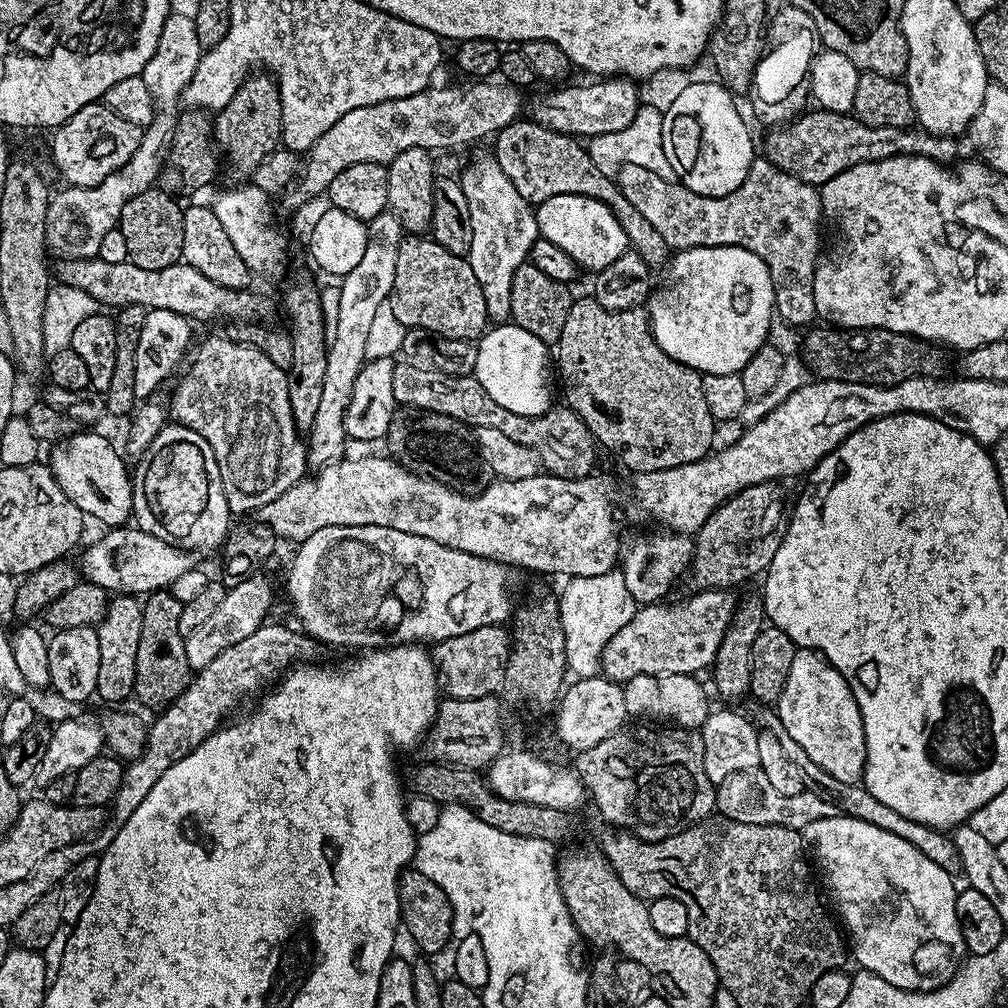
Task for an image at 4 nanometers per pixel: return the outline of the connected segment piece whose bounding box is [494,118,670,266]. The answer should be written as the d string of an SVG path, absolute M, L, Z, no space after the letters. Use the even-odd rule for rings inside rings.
M521 118L497 132L494 143L494 155L503 173L531 205L539 206L558 194L594 198L616 215L622 230L626 230L631 251L642 254L649 266L669 263L670 249L662 234L658 234L658 230L654 230L654 226L650 226L650 222L638 214L635 206L622 194L619 183L594 166L594 158L590 158L587 147L577 137L556 133L544 125L533 123L531 119Z

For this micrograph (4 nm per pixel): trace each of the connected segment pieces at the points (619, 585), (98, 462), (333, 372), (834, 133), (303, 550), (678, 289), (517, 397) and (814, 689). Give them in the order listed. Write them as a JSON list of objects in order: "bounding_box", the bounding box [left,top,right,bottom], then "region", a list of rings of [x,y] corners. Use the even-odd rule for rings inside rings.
[{"bounding_box":[557,568,638,680],"region":[[[616,568],[588,578],[571,577],[565,584],[557,604],[566,639],[568,669],[572,674],[588,680],[601,669],[600,656],[604,653],[606,642],[630,622],[638,605],[626,587],[623,571]]]},{"bounding_box":[50,432,133,526],"region":[[[80,432],[69,435],[61,439],[55,445],[56,449],[52,452],[50,467],[52,477],[62,486],[62,490],[72,499],[85,517],[101,520],[104,526],[124,526],[129,523],[133,515],[132,494],[133,489],[130,487],[130,472],[124,469],[125,457],[116,453],[116,448],[104,436],[99,436],[96,432]]]},{"bounding_box":[306,210,406,469],"region":[[[385,210],[372,220],[367,221],[368,241],[366,251],[350,274],[346,274],[338,284],[338,326],[336,333],[330,337],[328,357],[326,358],[326,382],[322,382],[322,399],[318,405],[318,415],[314,418],[314,426],[306,436],[308,464],[313,469],[327,468],[335,464],[345,455],[344,443],[349,443],[344,419],[354,391],[355,379],[358,378],[365,361],[366,338],[370,338],[370,325],[374,322],[374,314],[391,297],[394,286],[394,269],[398,262],[398,246],[406,235],[400,219]]]},{"bounding_box":[763,111,959,185],"region":[[[805,111],[787,126],[777,127],[764,140],[763,155],[784,172],[794,174],[807,184],[821,185],[830,182],[834,174],[850,170],[862,162],[874,162],[891,156],[925,156],[948,166],[959,154],[957,141],[950,136],[936,136],[919,127],[887,128],[870,126],[847,112]]]},{"bounding_box":[288,526,514,650],"region":[[[322,526],[322,530],[314,530],[310,538],[299,541],[297,548],[300,549],[297,550],[296,557],[292,560],[292,569],[288,572],[288,600],[292,603],[293,614],[296,615],[295,623],[321,645],[333,644],[336,648],[379,650],[395,648],[397,644],[428,642],[424,640],[439,642],[446,638],[458,638],[458,634],[470,634],[470,630],[478,630],[482,626],[507,625],[514,612],[512,592],[508,589],[509,569],[499,560],[487,560],[484,556],[466,554],[462,550],[442,546],[430,538],[406,534],[406,530],[390,530],[390,526]]]},{"bounding_box":[648,246,776,375],"region":[[[706,246],[705,248],[685,248],[677,251],[671,257],[670,269],[672,268],[672,277],[669,278],[668,284],[664,284],[655,289],[652,295],[648,297],[648,321],[652,327],[654,338],[658,342],[658,346],[662,346],[662,350],[666,350],[666,354],[670,354],[670,358],[674,358],[678,362],[682,362],[686,366],[690,366],[696,372],[703,375],[734,375],[741,372],[746,366],[746,362],[750,362],[750,358],[754,356],[756,351],[763,344],[769,343],[770,336],[768,331],[772,328],[772,320],[774,321],[774,313],[776,310],[776,291],[774,290],[774,282],[770,270],[766,266],[766,262],[762,258],[758,258],[758,254],[754,254],[750,250],[746,250],[742,246]]]},{"bounding_box":[474,322,553,417],"region":[[[502,322],[489,327],[477,341],[474,377],[494,402],[524,417],[541,416],[553,407],[548,372],[552,354],[549,345],[516,324]]]},{"bounding_box":[778,648,866,783],"region":[[[814,648],[796,651],[778,711],[782,726],[786,726],[786,734],[802,746],[810,762],[822,766],[822,770],[838,778],[838,782],[861,783],[866,766],[864,719],[846,678],[838,674],[838,670],[821,652]]]}]

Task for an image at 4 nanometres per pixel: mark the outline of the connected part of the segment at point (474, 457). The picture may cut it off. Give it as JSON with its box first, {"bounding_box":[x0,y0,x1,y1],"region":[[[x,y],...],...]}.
{"bounding_box":[386,410,492,496],"region":[[[397,410],[386,437],[387,451],[391,459],[416,476],[437,480],[442,486],[463,492],[465,496],[477,496],[479,492],[485,492],[492,483],[492,467],[482,458],[479,447],[469,437],[469,441],[464,437],[464,432],[462,425],[446,414]]]}

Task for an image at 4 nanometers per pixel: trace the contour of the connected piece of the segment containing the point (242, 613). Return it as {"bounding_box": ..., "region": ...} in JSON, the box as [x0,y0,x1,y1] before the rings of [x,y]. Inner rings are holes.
{"bounding_box":[184,574,272,670],"region":[[[257,574],[246,578],[246,582],[238,582],[238,586],[228,589],[226,598],[222,598],[218,610],[214,610],[214,618],[209,618],[198,626],[188,636],[184,637],[184,649],[188,659],[188,667],[192,670],[199,670],[210,666],[222,650],[234,646],[234,642],[242,642],[249,634],[254,634],[269,619],[268,611],[272,608],[272,584],[264,577],[264,574]]]}

